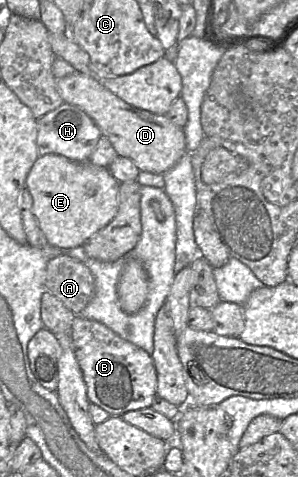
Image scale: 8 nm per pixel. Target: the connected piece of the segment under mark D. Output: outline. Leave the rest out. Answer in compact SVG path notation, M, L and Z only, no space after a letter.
M76 71L71 75L56 79L56 86L63 101L86 113L98 126L102 136L111 142L118 156L130 159L140 171L163 174L187 152L183 128L172 123L166 115L154 114L131 106L94 78Z

